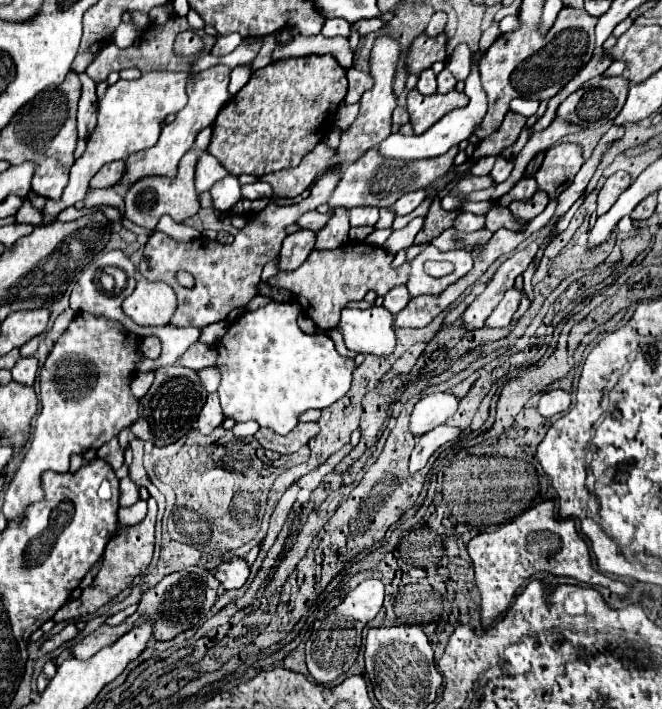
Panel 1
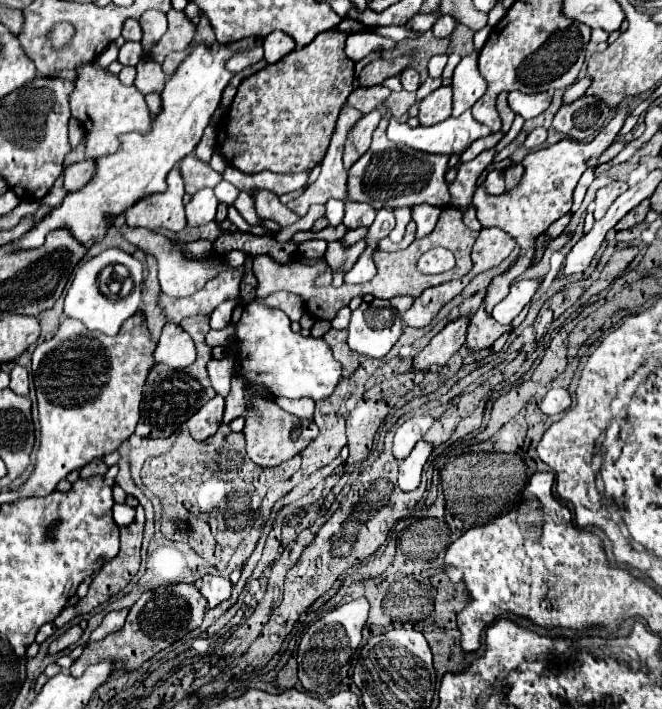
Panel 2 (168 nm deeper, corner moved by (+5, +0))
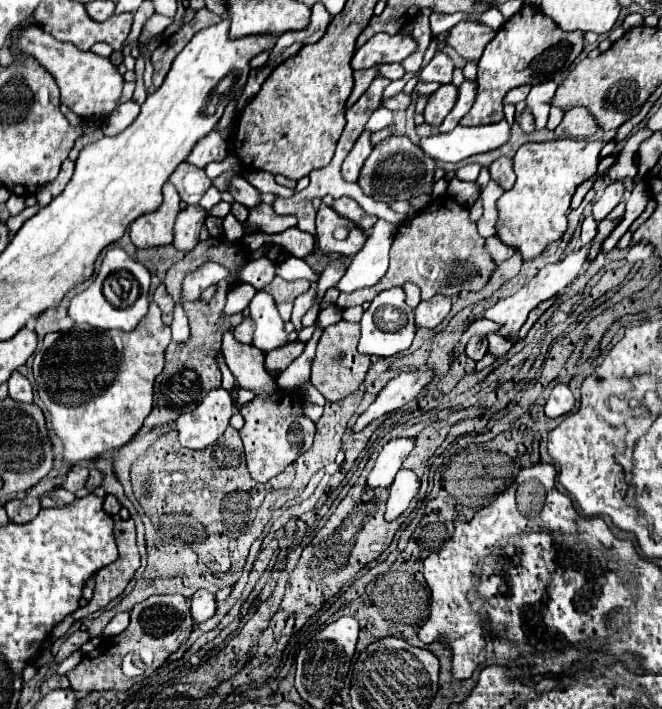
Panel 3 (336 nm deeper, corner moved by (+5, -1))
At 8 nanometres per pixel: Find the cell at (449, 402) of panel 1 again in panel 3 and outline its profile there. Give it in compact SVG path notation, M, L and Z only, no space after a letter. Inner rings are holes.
M399 436L389 440L383 450L379 452L379 458L371 470L371 474L367 476L367 484L369 486L391 486L395 474L399 472L403 460L407 458L407 454L413 450L415 446L415 438L407 438L407 436Z

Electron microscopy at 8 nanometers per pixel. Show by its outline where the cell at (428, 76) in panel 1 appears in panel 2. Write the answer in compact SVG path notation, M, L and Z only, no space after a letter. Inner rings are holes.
M407 67L407 69L401 71L399 81L401 81L401 85L403 85L405 91L417 91L419 89L419 73L415 69L411 69L411 67Z

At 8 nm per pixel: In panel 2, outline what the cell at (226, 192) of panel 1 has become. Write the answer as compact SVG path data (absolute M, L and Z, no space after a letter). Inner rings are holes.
M201 189L193 199L187 203L187 227L199 227L215 219L217 211L217 199L213 195L213 189Z

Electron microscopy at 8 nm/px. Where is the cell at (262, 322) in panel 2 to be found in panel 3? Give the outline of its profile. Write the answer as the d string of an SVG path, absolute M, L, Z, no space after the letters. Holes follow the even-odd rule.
M259 290L255 298L251 300L249 318L255 324L253 346L257 346L261 352L271 352L289 342L287 332L285 332L285 322L281 320L275 308L275 302L263 290Z

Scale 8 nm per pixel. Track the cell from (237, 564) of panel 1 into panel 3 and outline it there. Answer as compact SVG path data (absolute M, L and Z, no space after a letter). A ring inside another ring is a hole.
M197 590L197 594L193 594L193 602L191 602L191 614L193 614L195 624L209 620L215 612L217 612L215 594L211 594L209 590Z

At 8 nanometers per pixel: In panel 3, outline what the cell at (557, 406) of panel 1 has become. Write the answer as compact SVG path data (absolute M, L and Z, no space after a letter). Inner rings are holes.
M557 384L553 390L551 390L551 396L545 404L545 414L549 418L559 418L559 416L565 416L573 410L575 406L575 398L569 390L569 386L565 384Z

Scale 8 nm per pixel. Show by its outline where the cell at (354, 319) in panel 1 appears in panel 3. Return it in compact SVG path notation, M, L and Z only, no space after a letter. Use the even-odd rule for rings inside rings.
M395 288L395 290L385 290L385 292L377 294L377 298L365 310L365 314L361 318L361 340L357 346L357 350L361 354L369 354L369 356L375 354L375 356L387 358L387 356L393 356L411 346L413 334L415 334L413 310L409 310L409 306L405 306L403 288ZM395 290L397 290L397 300L395 300Z

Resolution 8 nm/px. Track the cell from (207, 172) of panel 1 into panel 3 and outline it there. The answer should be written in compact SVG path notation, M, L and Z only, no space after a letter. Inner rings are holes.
M181 162L169 180L177 188L181 200L185 204L199 204L203 194L211 188L211 180L207 178L205 170L193 166L189 162Z

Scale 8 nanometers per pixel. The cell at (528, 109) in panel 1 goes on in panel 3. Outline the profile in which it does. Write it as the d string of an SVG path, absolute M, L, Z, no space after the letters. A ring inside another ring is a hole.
M545 82L541 86L533 86L529 96L527 96L527 108L531 110L533 118L535 118L535 126L537 128L545 128L547 124L547 116L549 116L549 108L551 108L551 98L555 96L557 84L555 82Z

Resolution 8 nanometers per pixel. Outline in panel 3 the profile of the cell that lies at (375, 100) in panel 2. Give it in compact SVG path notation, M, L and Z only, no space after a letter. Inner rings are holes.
M399 92L399 94L395 94L393 98L383 100L383 106L389 108L389 110L405 110L405 108L409 106L409 102L411 102L411 98L405 96L403 92Z

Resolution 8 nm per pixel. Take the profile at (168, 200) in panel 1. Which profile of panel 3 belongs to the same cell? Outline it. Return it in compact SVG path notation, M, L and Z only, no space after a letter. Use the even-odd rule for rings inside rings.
M167 182L163 186L163 204L155 212L143 214L131 222L131 226L129 226L131 242L137 248L171 244L175 218L181 210L179 204L181 204L181 198L179 198L175 186L171 182Z

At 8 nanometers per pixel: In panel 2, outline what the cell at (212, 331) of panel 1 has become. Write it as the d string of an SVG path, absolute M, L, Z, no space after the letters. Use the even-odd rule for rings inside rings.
M235 297L235 301L223 301L213 313L211 313L211 329L223 329L231 323L231 313L235 307L243 305L241 297Z

